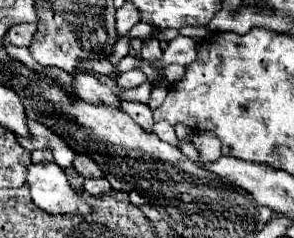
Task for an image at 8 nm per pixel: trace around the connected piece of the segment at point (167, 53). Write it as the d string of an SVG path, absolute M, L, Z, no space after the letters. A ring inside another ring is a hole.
M178 36L174 38L168 48L164 50L164 56L162 56L162 66L168 66L168 64L182 64L182 66L188 66L196 60L198 52L196 52L196 42L192 38L186 38L186 36Z

